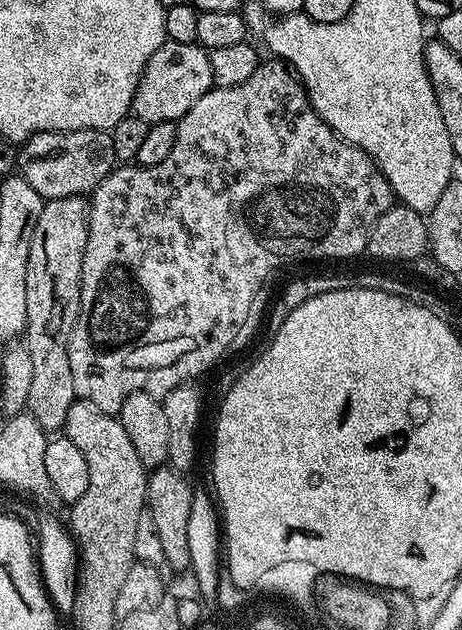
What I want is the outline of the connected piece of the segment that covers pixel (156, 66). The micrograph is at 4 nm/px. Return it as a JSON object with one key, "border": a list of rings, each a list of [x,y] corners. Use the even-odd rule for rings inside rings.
{"border":[[[167,40],[148,60],[144,72],[140,76],[140,84],[136,88],[136,96],[132,113],[140,116],[140,120],[149,122],[177,123],[190,111],[192,104],[200,100],[214,86],[210,55],[197,42],[180,44]]]}

